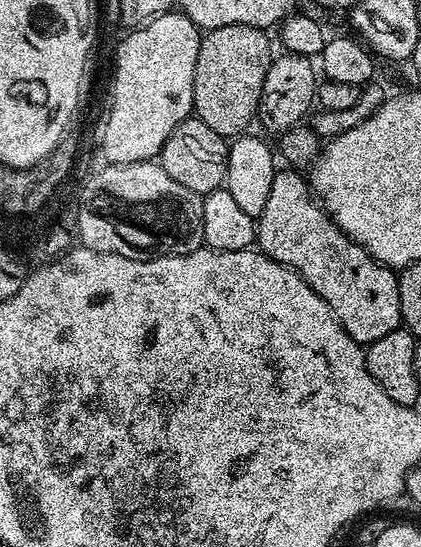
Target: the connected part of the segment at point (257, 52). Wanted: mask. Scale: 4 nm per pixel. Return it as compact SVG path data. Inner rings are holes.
M228 24L224 28L208 30L202 34L202 43L196 52L194 73L193 113L212 132L233 140L255 121L261 104L261 89L272 61L270 38L265 29L244 24Z

